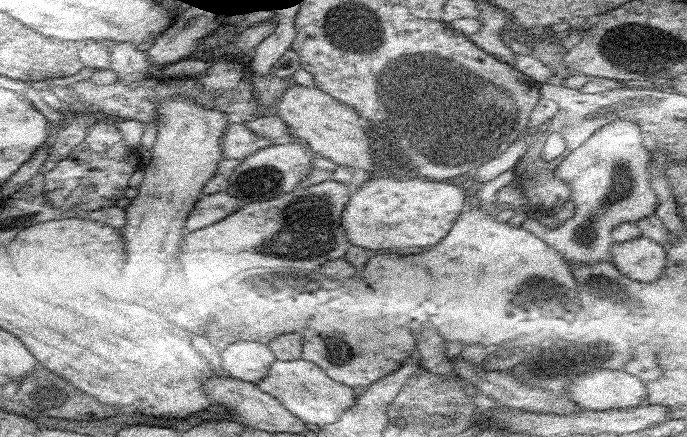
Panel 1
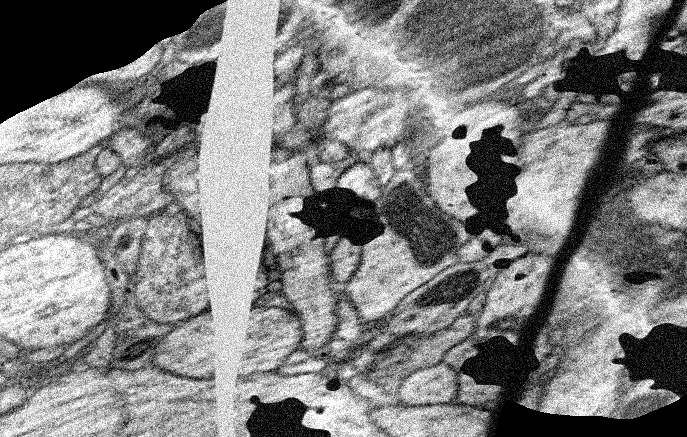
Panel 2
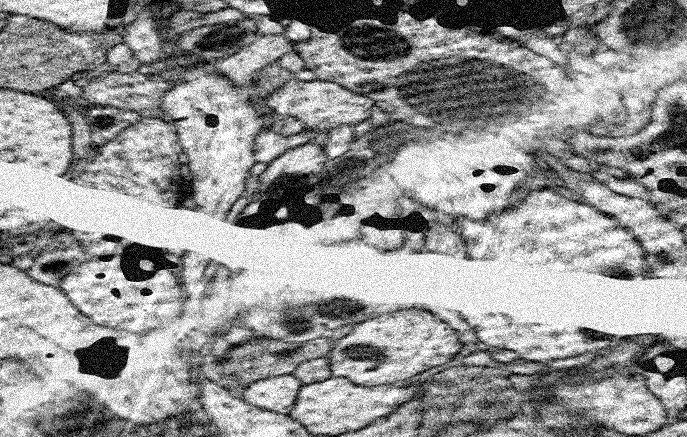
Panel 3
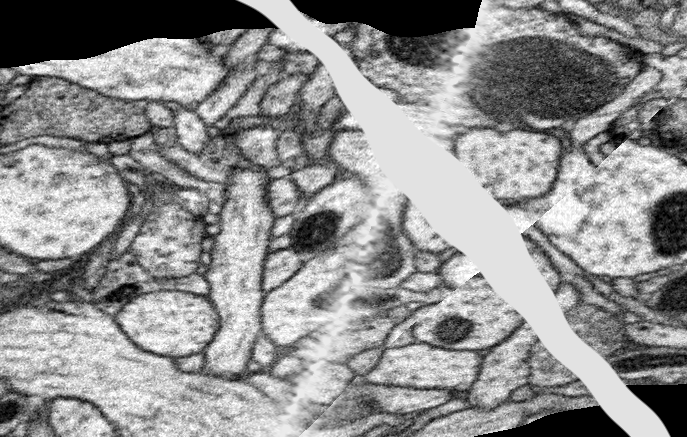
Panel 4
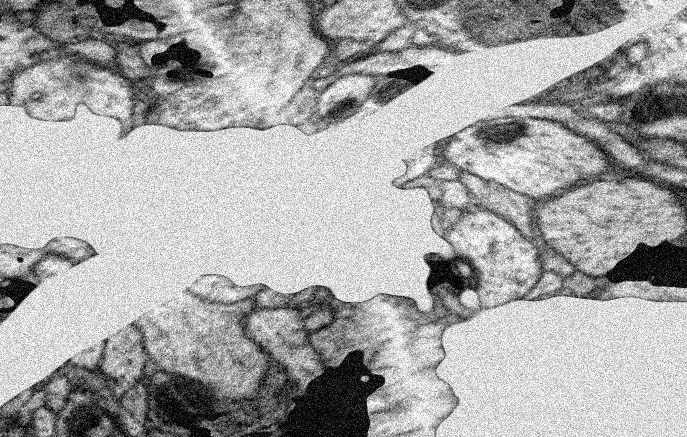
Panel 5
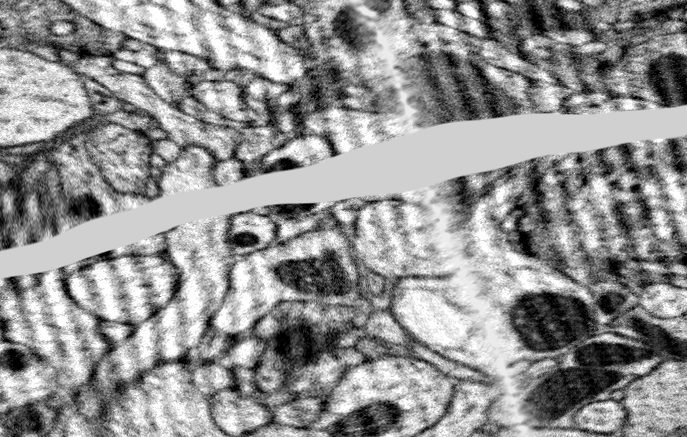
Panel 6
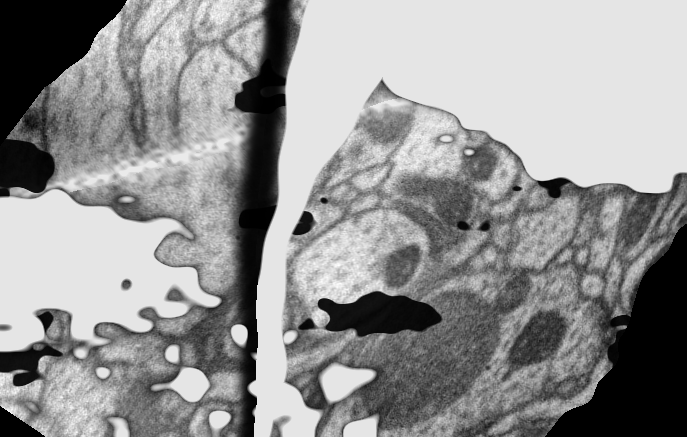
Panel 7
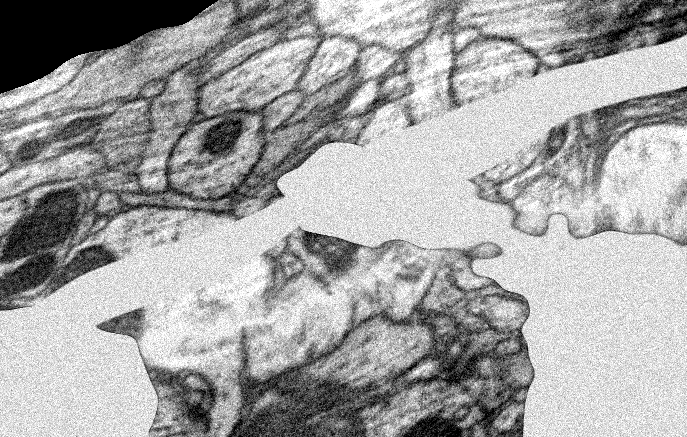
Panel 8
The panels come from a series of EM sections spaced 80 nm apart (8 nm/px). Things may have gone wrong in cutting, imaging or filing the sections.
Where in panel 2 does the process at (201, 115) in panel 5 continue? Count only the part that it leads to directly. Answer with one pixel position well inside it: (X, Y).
(179, 279)

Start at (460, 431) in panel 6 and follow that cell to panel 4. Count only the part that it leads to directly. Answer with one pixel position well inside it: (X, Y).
(505, 371)

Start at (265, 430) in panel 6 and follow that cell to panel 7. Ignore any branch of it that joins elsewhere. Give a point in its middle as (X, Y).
(213, 86)

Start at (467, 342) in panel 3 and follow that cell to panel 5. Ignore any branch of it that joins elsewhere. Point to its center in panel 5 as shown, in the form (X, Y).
(515, 207)

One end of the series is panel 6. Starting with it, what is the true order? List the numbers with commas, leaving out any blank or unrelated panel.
6, 8, 4, 1, 2, 3, 7, 5

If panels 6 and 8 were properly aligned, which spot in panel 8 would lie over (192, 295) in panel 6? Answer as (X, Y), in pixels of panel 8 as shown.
(437, 98)

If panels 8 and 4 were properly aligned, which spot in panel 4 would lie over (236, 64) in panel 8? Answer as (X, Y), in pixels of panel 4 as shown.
(440, 386)

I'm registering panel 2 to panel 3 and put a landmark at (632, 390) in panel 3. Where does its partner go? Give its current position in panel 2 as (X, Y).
(656, 178)

